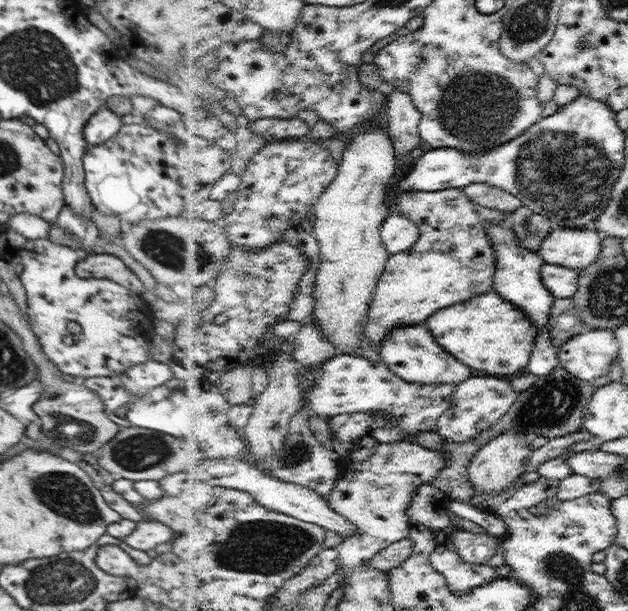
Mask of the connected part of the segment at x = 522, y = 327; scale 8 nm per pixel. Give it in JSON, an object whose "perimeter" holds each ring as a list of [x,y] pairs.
{"perimeter":[[[497,289],[485,297],[453,305],[429,319],[431,329],[437,333],[437,341],[445,345],[457,359],[469,367],[485,371],[491,376],[517,375],[532,361],[533,351],[539,337],[537,322],[515,303],[501,297]]]}

